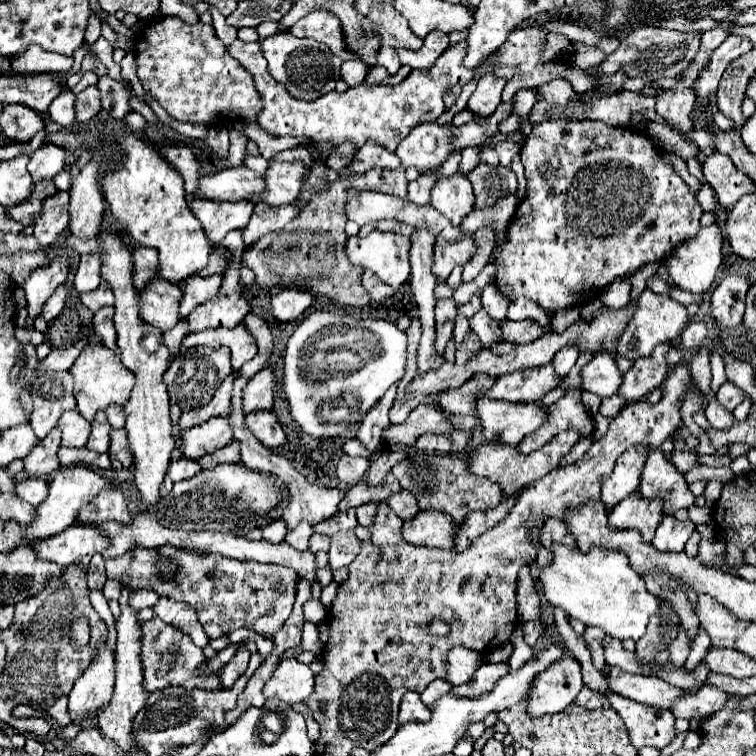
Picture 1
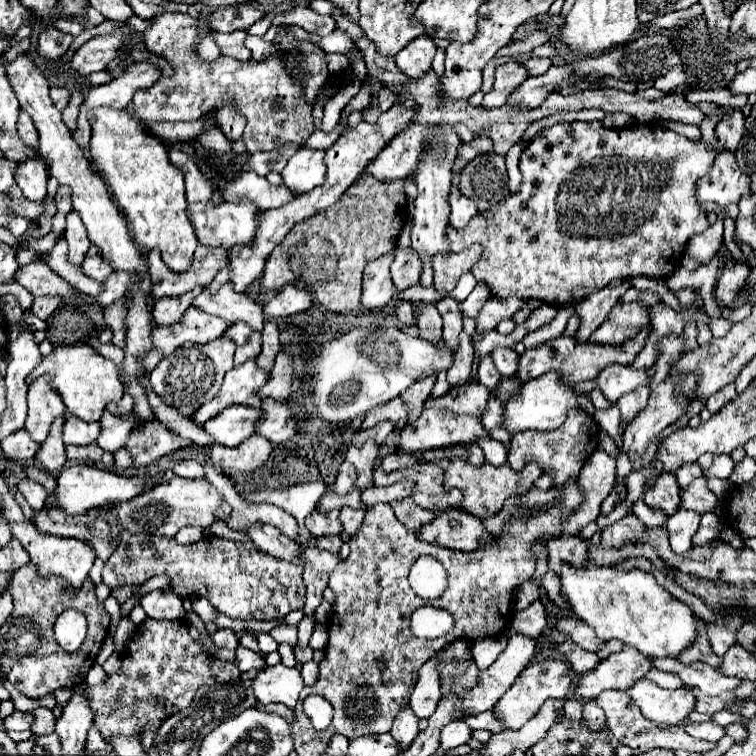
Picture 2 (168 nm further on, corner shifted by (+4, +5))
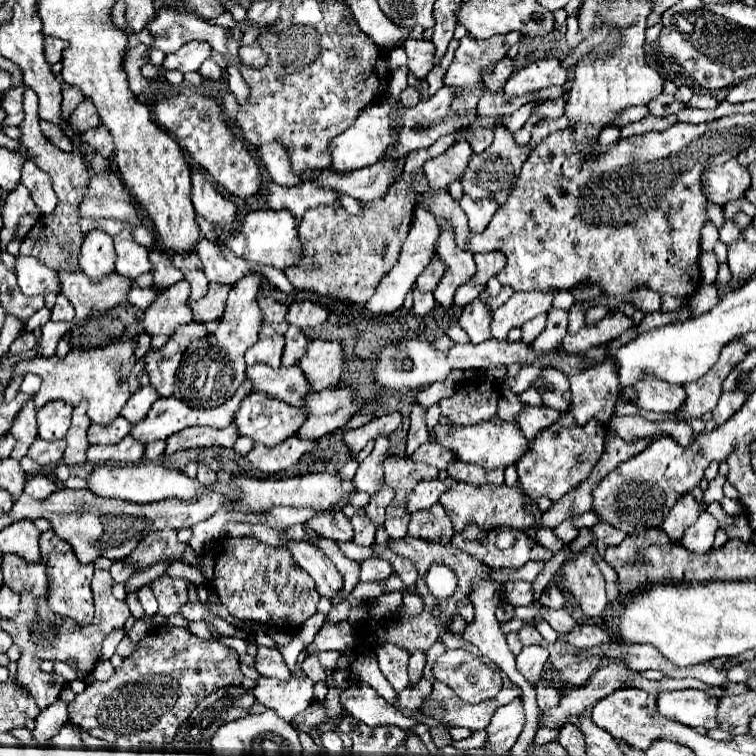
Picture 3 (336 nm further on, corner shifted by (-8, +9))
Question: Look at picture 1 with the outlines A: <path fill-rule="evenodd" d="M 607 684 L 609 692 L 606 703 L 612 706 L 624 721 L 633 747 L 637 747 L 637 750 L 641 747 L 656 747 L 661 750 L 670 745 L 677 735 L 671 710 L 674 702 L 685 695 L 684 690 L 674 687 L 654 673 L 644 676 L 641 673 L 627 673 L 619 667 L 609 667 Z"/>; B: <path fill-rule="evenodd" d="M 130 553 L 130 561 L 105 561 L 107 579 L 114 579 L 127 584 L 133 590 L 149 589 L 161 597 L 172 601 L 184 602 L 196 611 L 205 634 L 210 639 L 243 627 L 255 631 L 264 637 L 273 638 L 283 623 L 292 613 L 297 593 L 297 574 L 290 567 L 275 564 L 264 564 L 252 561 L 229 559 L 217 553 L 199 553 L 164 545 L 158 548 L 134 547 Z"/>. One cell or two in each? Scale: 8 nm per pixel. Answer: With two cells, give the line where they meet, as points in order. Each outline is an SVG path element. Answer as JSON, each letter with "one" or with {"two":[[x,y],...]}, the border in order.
{"A":{"two":[[609,691],[611,690],[637,702],[667,709],[670,712]]},"B":"one"}

